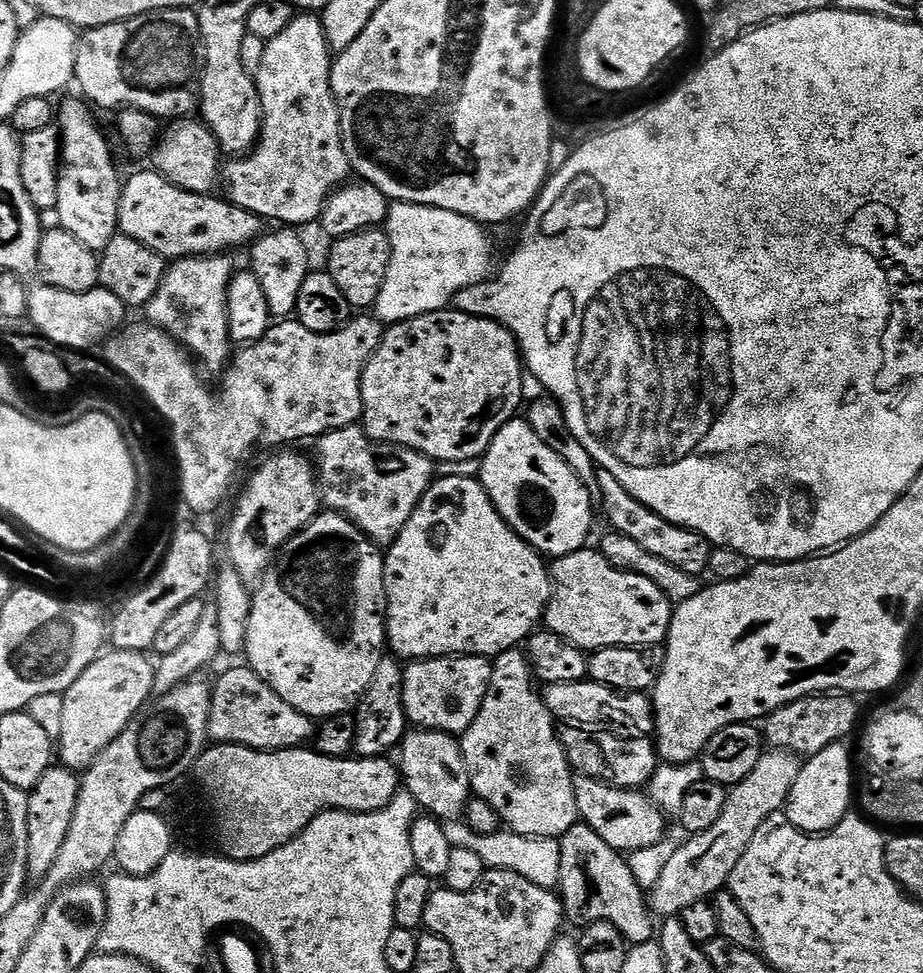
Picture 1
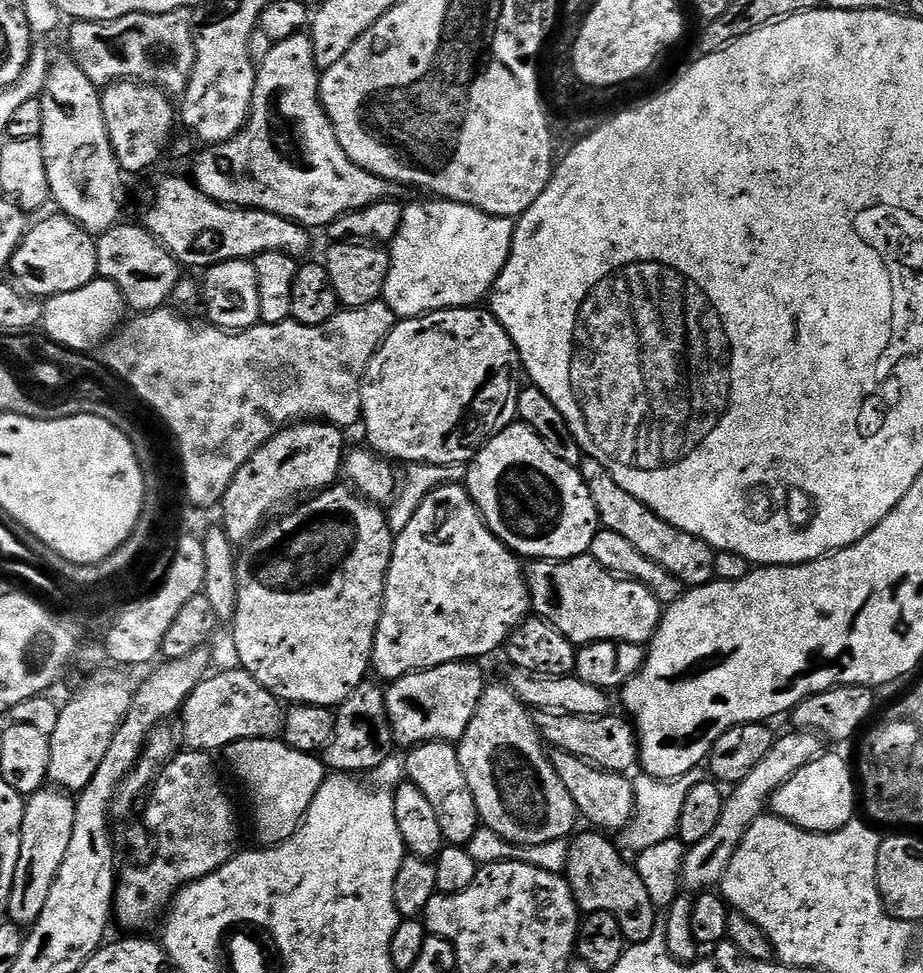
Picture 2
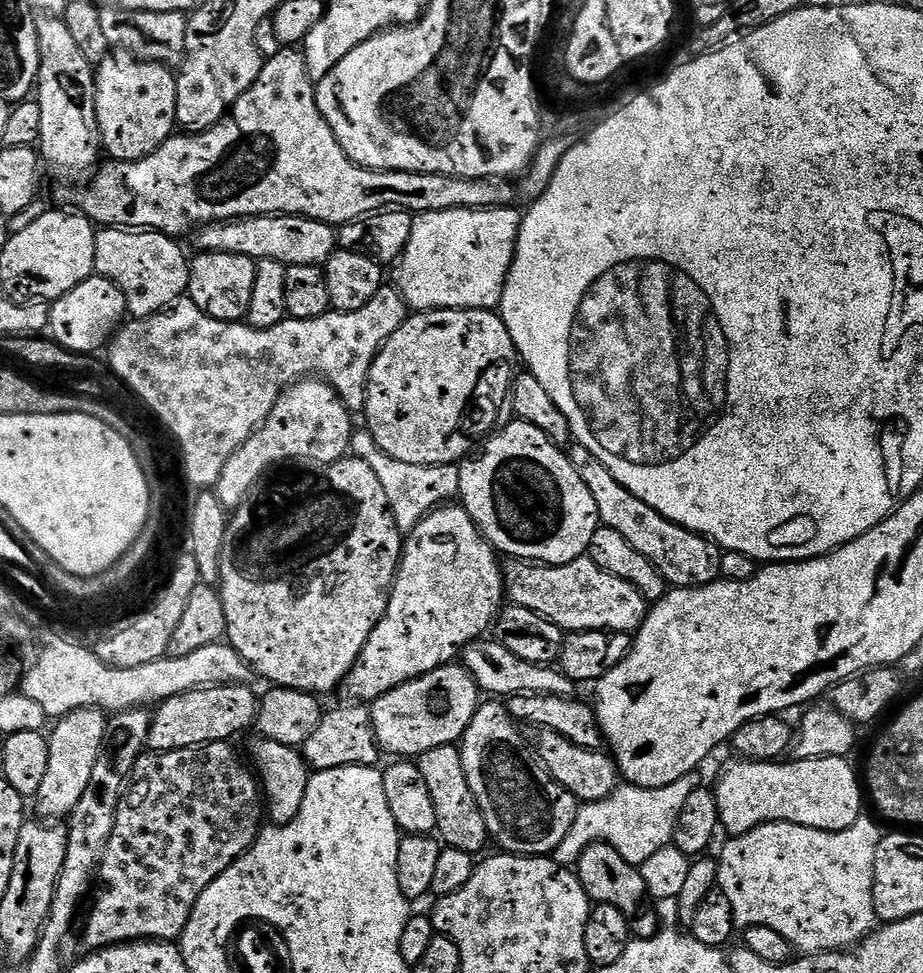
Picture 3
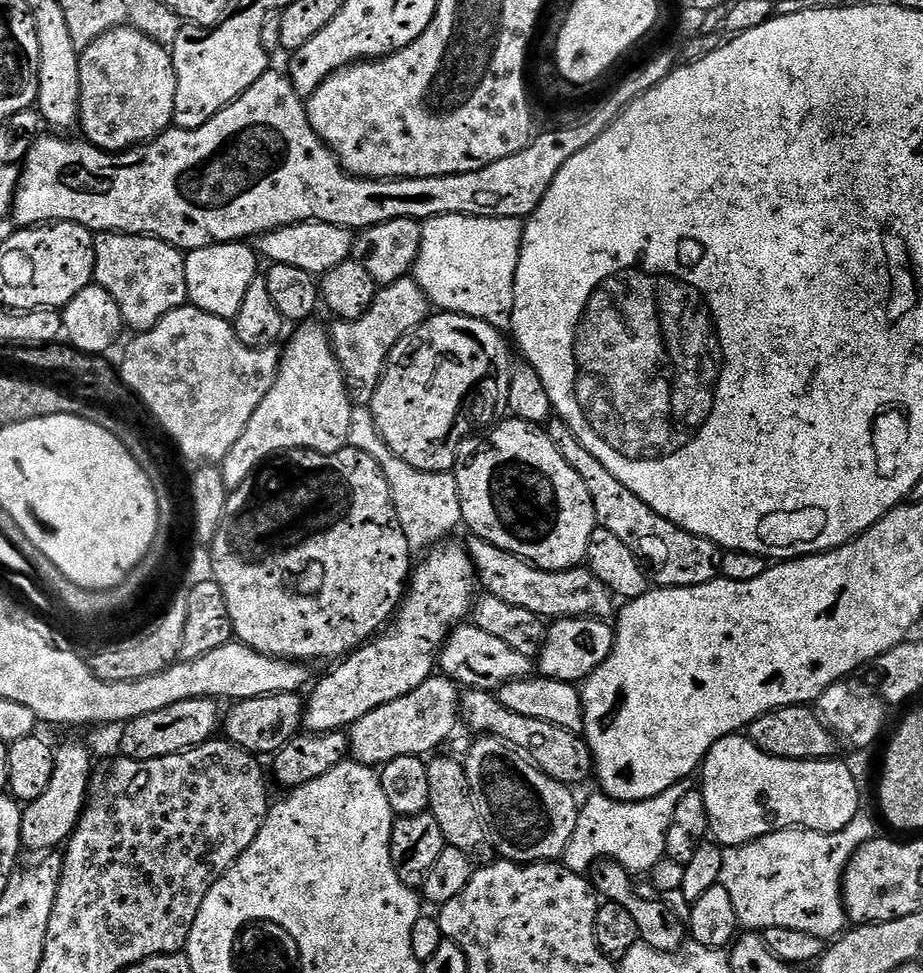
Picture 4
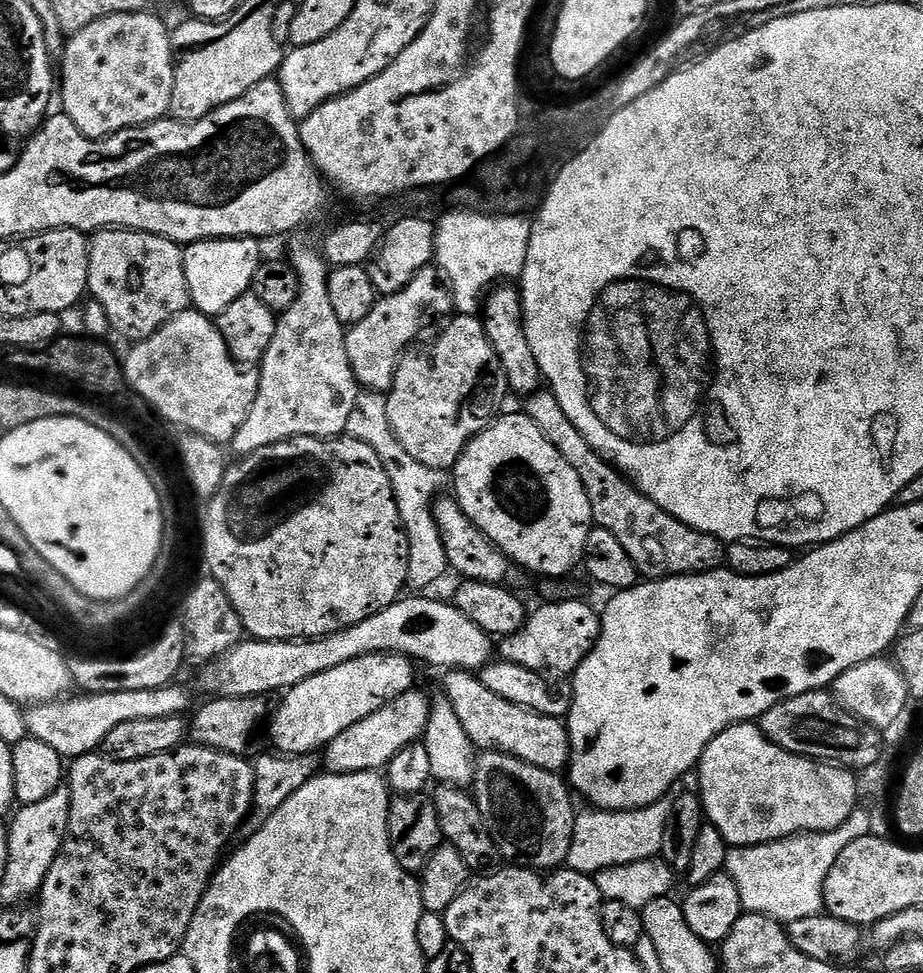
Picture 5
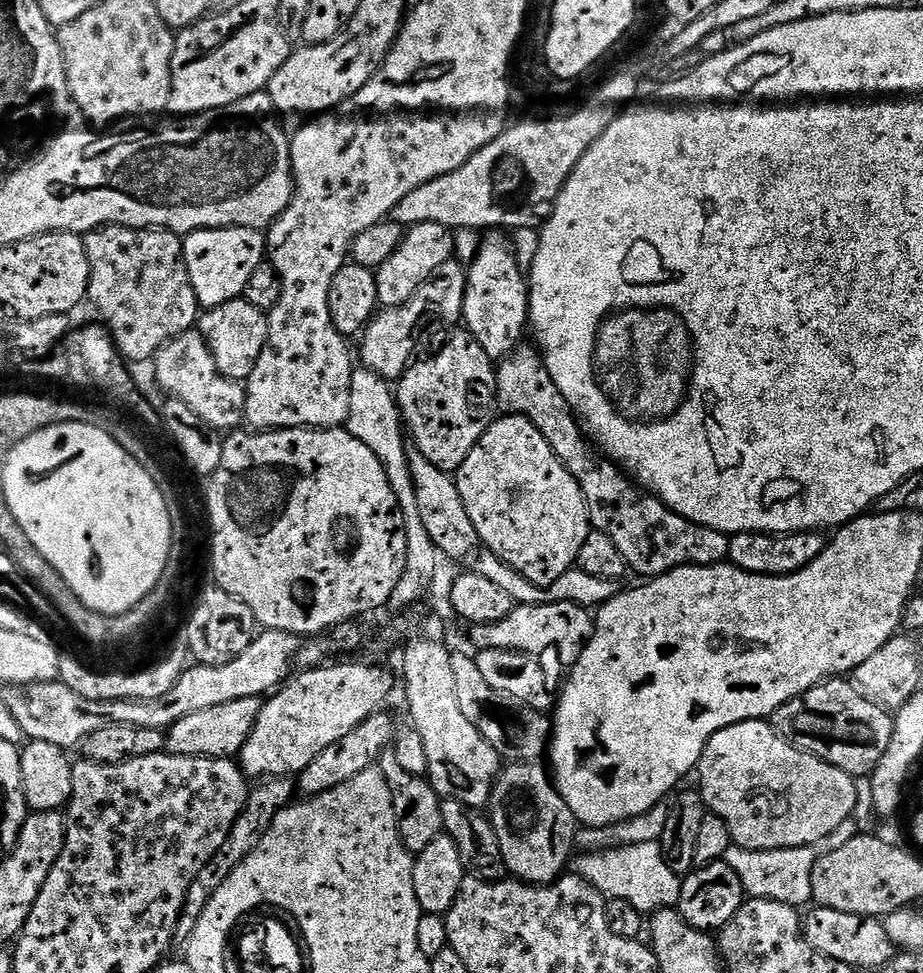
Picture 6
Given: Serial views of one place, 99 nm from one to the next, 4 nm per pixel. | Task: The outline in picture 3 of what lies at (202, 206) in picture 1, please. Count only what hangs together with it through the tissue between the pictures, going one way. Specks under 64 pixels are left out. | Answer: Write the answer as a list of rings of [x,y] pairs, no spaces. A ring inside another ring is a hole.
[[[245,216],[243,220],[206,224],[191,240],[197,253],[242,254],[254,261],[273,260],[286,266],[322,266],[338,248],[338,232],[333,225],[305,216]]]

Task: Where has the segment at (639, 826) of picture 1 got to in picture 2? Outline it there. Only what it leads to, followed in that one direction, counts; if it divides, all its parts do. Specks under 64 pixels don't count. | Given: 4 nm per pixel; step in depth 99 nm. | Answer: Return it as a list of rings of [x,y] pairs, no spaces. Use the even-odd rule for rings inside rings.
[[[553,751],[550,759],[556,768],[558,778],[562,778],[566,791],[570,793],[570,798],[574,798],[577,813],[592,823],[589,825],[600,830],[623,830],[627,827],[635,810],[635,790],[632,788],[632,780],[627,775],[608,772],[605,768],[589,764],[588,761],[569,752]]]

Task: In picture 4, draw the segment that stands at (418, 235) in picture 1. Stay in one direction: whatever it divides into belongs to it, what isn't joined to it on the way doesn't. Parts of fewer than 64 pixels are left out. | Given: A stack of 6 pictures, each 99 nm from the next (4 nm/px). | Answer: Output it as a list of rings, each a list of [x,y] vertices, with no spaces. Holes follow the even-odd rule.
[[[439,216],[423,221],[422,246],[418,250],[418,258],[414,269],[414,279],[428,296],[429,305],[441,312],[457,312],[470,318],[478,318],[482,322],[490,322],[495,328],[508,330],[512,327],[512,311],[514,310],[514,278],[518,274],[518,258],[524,241],[524,224],[514,218],[478,218],[477,216]]]

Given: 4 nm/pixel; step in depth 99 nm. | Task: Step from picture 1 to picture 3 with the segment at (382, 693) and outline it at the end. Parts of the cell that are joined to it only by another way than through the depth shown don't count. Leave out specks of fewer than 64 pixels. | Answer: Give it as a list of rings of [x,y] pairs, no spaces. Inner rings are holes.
[[[344,702],[341,708],[329,707],[318,722],[318,730],[306,738],[302,755],[312,772],[338,770],[346,766],[377,767],[381,763],[382,749],[374,734],[371,711],[360,702]]]

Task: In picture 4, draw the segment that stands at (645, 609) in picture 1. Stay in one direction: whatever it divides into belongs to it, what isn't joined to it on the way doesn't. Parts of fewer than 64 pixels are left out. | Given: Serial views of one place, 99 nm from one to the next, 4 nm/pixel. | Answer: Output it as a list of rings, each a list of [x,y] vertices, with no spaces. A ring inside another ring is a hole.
[[[469,535],[467,539],[468,557],[476,567],[479,587],[484,592],[494,594],[494,598],[502,598],[502,602],[510,602],[510,606],[522,606],[522,610],[530,610],[530,614],[538,614],[549,621],[567,616],[608,618],[613,615],[612,593],[606,586],[602,586],[602,582],[598,582],[598,578],[594,578],[588,567],[577,566],[567,568],[564,572],[551,572],[529,564],[520,556],[504,552],[477,536]]]

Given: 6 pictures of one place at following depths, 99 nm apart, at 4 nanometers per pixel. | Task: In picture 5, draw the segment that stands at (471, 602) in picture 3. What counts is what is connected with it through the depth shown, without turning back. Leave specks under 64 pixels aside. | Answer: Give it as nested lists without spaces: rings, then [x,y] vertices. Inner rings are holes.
[[[379,652],[362,658],[354,658],[354,662],[342,662],[342,666],[334,666],[334,670],[326,670],[322,674],[314,674],[314,678],[306,678],[306,682],[298,682],[298,686],[287,689],[283,693],[284,701],[278,704],[270,720],[270,740],[275,751],[285,756],[319,753],[327,748],[342,730],[350,730],[354,722],[362,722],[362,718],[370,718],[374,710],[382,710],[382,706],[392,704],[394,698],[413,691],[416,680],[417,665],[407,656],[397,656],[394,652]]]

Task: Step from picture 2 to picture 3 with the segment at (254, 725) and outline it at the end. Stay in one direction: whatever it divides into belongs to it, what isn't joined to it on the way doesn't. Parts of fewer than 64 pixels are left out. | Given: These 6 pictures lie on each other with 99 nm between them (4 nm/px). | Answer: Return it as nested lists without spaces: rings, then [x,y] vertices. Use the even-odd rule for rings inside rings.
[[[219,684],[213,688],[190,690],[162,702],[152,715],[148,748],[154,752],[173,752],[197,748],[203,744],[222,744],[235,741],[239,732],[251,729],[256,723],[260,700],[248,684]]]

